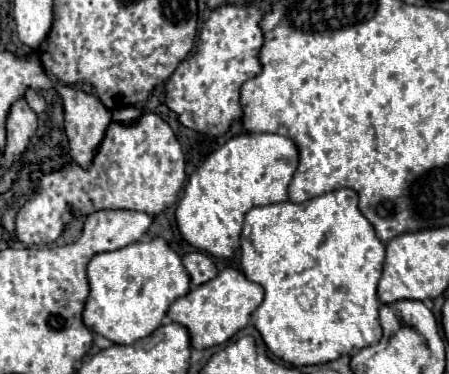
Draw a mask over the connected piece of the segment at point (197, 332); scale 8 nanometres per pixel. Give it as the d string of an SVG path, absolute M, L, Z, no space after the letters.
M229 267L223 269L215 279L191 289L191 293L177 299L169 307L167 317L189 329L191 345L195 349L207 349L229 341L237 331L247 327L251 313L261 305L261 301L263 301L263 287L259 283L249 281L241 271Z

